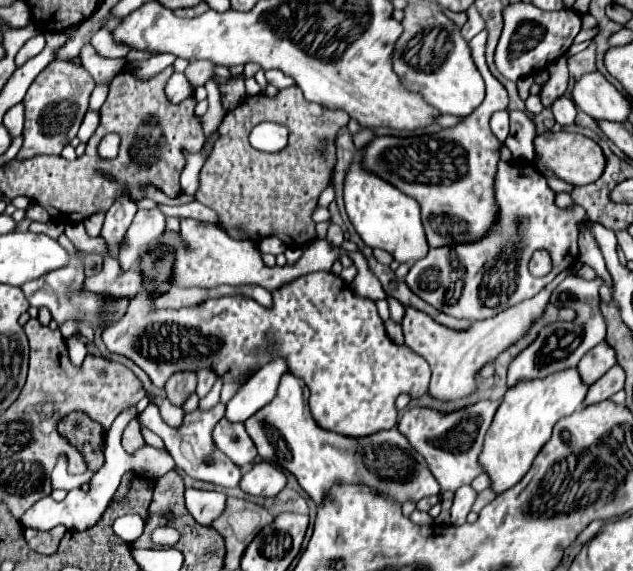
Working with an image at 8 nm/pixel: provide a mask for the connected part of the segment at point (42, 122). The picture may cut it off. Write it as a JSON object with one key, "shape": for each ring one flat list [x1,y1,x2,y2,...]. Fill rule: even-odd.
{"shape":[[73,60,51,62,29,86,23,106,25,106,25,126,23,126,23,146,17,160,27,160,39,154,61,154,81,126,81,120,89,108,89,96,95,88,91,74]]}

